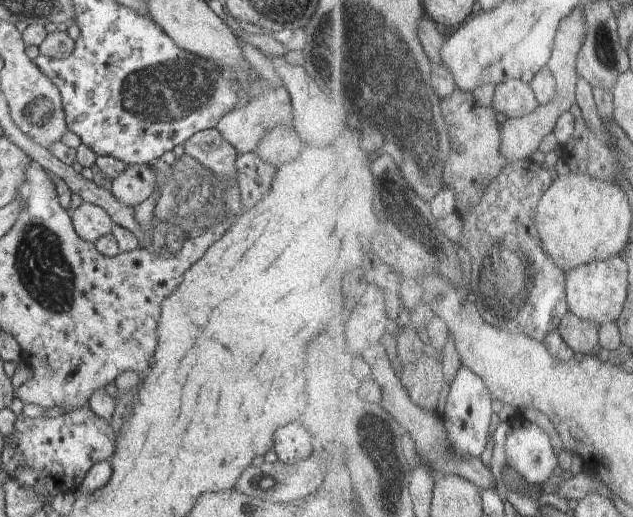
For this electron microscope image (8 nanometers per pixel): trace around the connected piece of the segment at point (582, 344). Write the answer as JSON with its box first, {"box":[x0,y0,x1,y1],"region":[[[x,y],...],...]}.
{"box":[559,312,603,355],"region":[[[570,312],[562,322],[559,332],[577,351],[591,355],[592,351],[601,345],[603,324],[596,320],[587,320],[577,313]]]}

